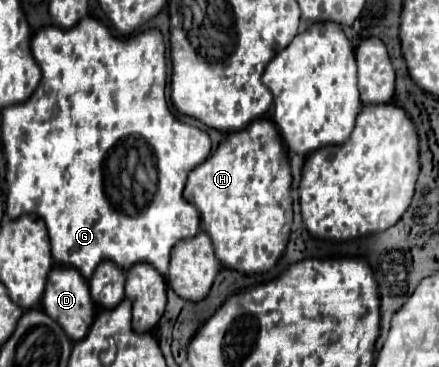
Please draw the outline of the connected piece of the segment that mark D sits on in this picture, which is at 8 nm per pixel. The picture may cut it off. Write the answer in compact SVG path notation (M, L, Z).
M54 266L54 270L50 272L50 278L46 282L46 292L42 298L42 308L46 314L50 314L50 318L54 318L66 330L68 338L74 342L86 338L96 316L88 282L78 274L78 270L66 266Z

